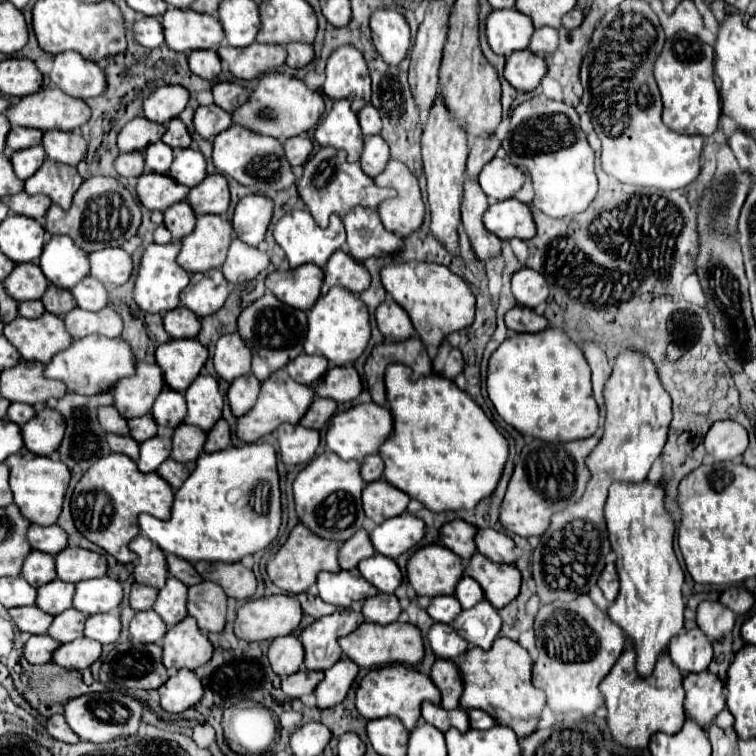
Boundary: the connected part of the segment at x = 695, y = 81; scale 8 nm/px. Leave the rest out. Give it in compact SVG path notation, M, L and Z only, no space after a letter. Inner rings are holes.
M679 31L673 39L665 41L665 47L655 61L655 79L663 97L663 123L671 131L687 133L687 135L711 135L717 129L719 115L721 115L721 99L713 79L713 47L711 45L703 43L699 37L687 31Z

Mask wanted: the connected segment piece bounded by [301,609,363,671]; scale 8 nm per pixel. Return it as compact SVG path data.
M339 609L333 615L325 615L313 621L303 633L301 643L305 647L305 669L327 671L341 659L341 647L337 639L353 633L363 623L363 615L353 609Z

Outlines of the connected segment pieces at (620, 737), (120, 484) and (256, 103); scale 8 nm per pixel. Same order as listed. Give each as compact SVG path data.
M629 645L609 675L601 681L601 693L605 697L605 705L609 709L607 723L611 729L611 735L617 743L631 747L631 749L643 749L649 743L649 737L657 731L663 733L677 733L683 727L685 713L683 713L683 699L685 691L681 685L681 671L671 661L669 653L663 651L655 663L655 669L651 675L641 677L635 669L635 649Z
M111 453L95 461L77 483L71 497L75 527L83 533L83 537L105 549L121 563L133 563L137 559L137 555L129 549L129 543L139 535L139 513L149 513L157 519L169 519L171 507L173 489L169 489L165 479L157 473L141 473L137 463L121 453Z
M267 73L261 77L257 89L251 93L251 99L233 113L233 121L245 125L247 129L259 135L289 139L313 129L323 117L323 113L325 113L323 97L317 91L311 91L303 81L281 73Z

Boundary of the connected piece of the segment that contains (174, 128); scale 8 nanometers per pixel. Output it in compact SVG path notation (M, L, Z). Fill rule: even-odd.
M171 119L171 123L167 123L167 133L163 135L163 143L167 143L173 149L185 149L191 145L189 131L181 119Z

